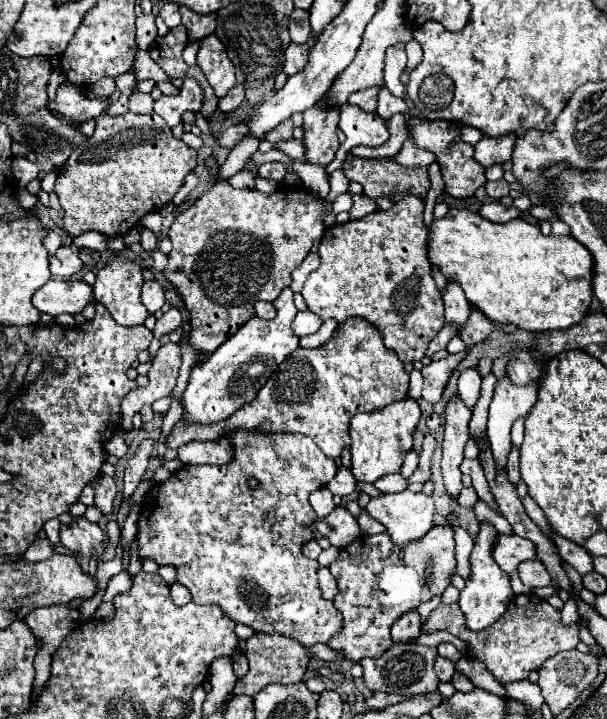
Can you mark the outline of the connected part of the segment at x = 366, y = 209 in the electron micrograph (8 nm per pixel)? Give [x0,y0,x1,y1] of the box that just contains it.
[350,194,376,220]

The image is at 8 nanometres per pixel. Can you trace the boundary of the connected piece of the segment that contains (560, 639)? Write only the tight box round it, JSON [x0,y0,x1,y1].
[422,594,580,686]

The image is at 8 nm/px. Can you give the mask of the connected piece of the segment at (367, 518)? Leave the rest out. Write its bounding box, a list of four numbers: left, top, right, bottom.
[356,510,384,534]

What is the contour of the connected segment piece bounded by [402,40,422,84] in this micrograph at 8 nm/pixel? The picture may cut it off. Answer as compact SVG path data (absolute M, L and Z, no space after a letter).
M410 40L410 42L406 44L406 52L408 52L408 64L406 64L406 70L404 70L404 74L402 74L402 84L408 82L408 74L410 74L412 66L416 66L416 62L422 60L422 48L420 48L420 44L418 44L416 40Z

